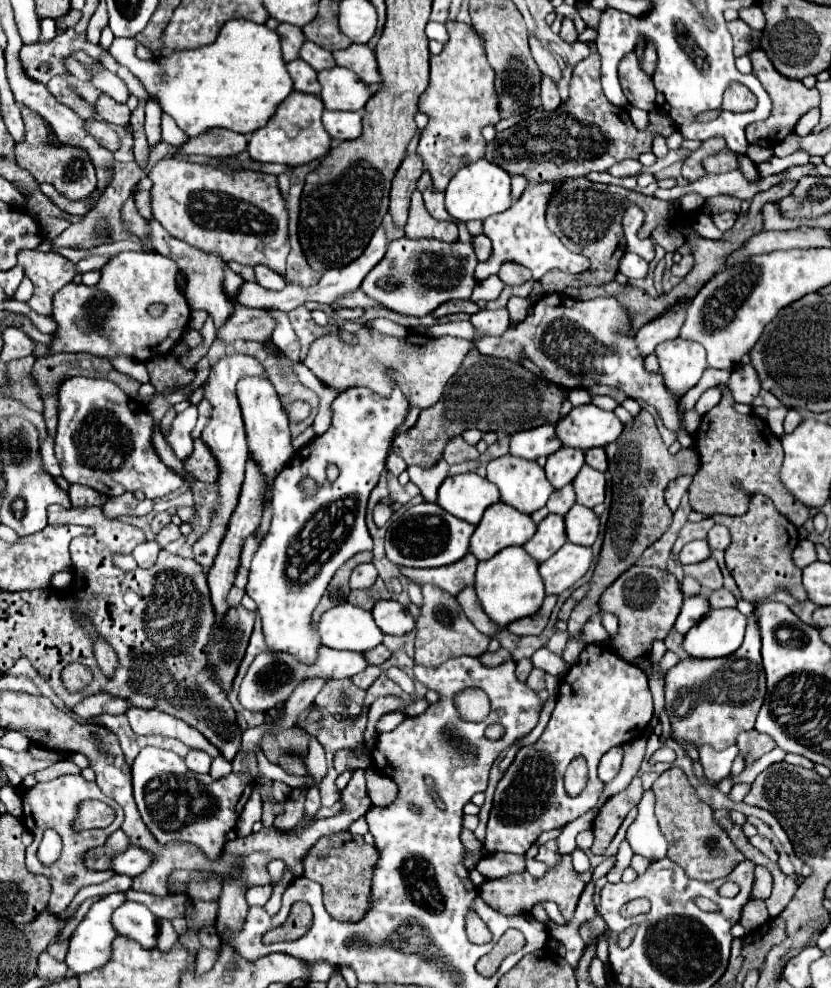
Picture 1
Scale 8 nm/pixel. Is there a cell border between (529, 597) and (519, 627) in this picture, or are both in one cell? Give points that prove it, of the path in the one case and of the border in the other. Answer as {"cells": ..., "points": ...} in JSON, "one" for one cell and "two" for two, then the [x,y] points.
{"cells":"two","points":[[508,627],[514,620],[536,614],[542,607],[547,595]]}

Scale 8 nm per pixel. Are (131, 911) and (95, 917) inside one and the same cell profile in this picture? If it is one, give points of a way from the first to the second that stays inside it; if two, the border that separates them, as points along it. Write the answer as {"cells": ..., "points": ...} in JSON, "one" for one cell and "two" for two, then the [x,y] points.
{"cells":"two","points":[[117,935],[116,929],[112,924],[111,917],[113,916],[114,910],[116,910],[118,906],[121,906],[126,901]]}

